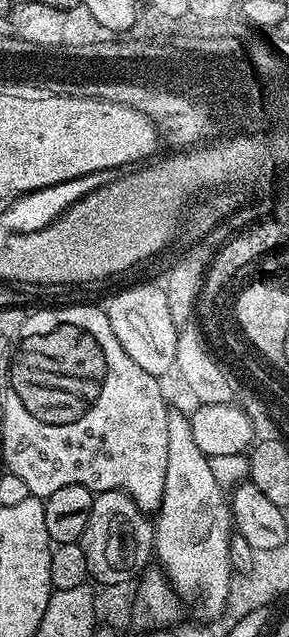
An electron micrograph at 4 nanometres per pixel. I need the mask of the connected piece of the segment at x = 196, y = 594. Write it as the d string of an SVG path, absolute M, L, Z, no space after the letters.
M171 408L167 411L167 423L169 464L165 474L163 503L154 519L154 557L158 563L160 560L163 572L180 599L200 598L204 608L211 613L208 615L219 616L224 613L228 595L233 589L231 504L225 487L213 477L207 454L201 452L201 448L197 448L197 440L193 440L190 417Z

